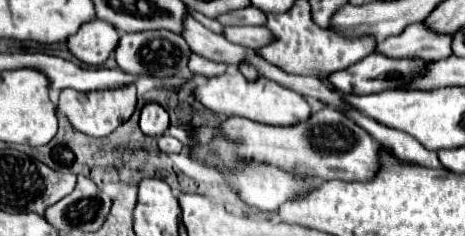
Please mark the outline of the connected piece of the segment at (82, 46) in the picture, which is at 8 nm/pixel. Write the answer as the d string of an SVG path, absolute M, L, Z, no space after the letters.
M93 19L93 23L85 23L77 35L71 35L67 45L83 63L103 65L119 45L119 31L109 21Z

